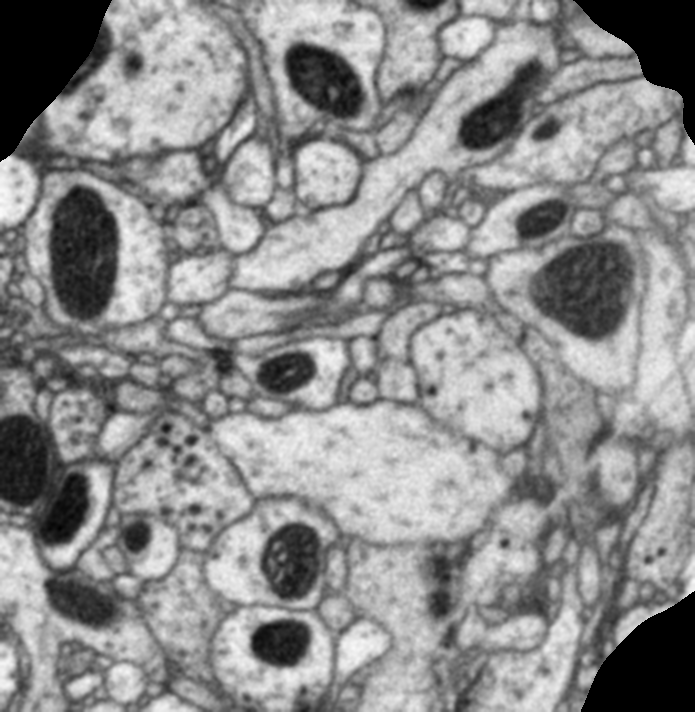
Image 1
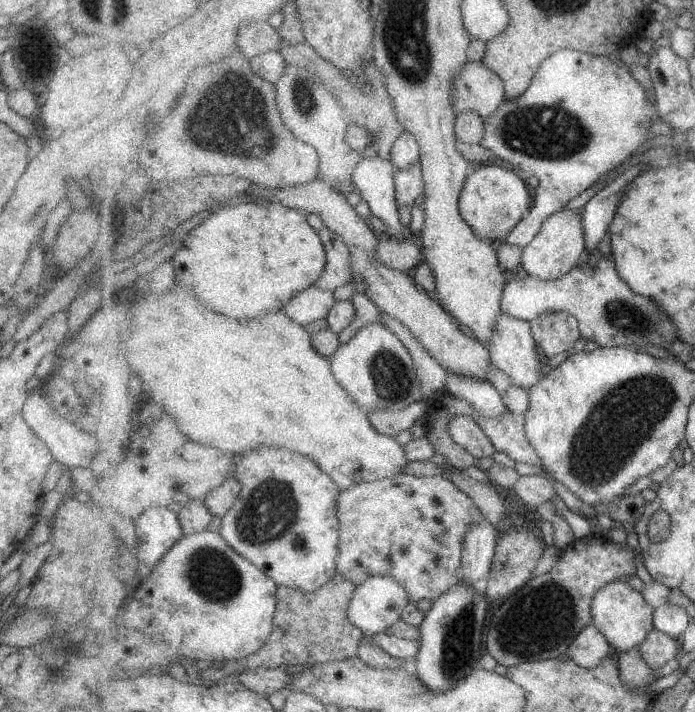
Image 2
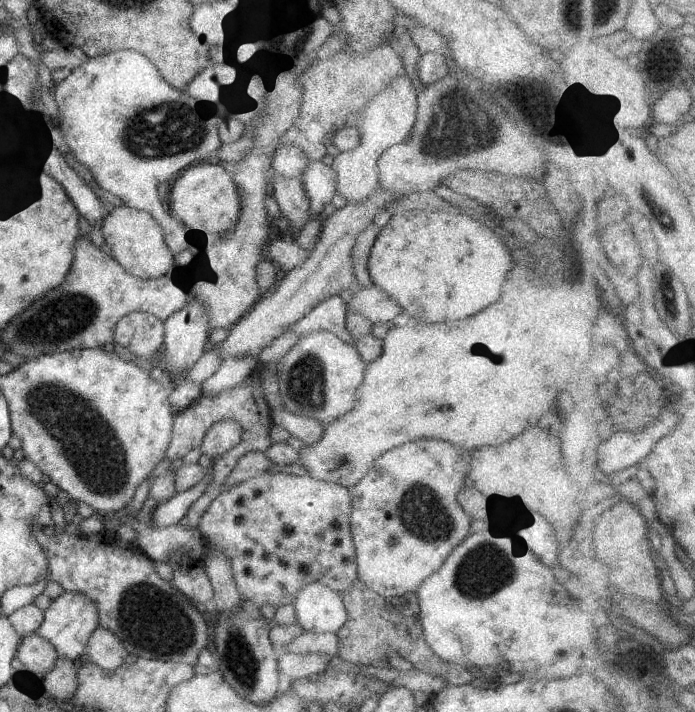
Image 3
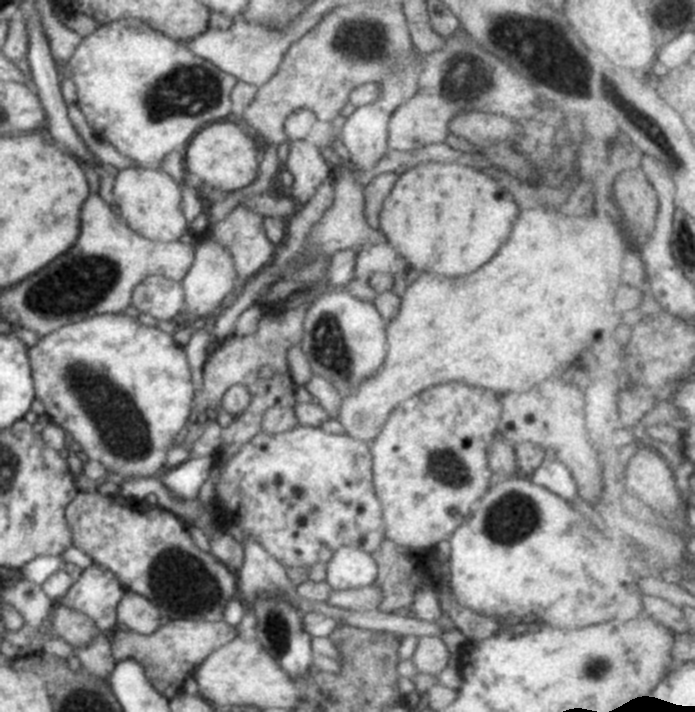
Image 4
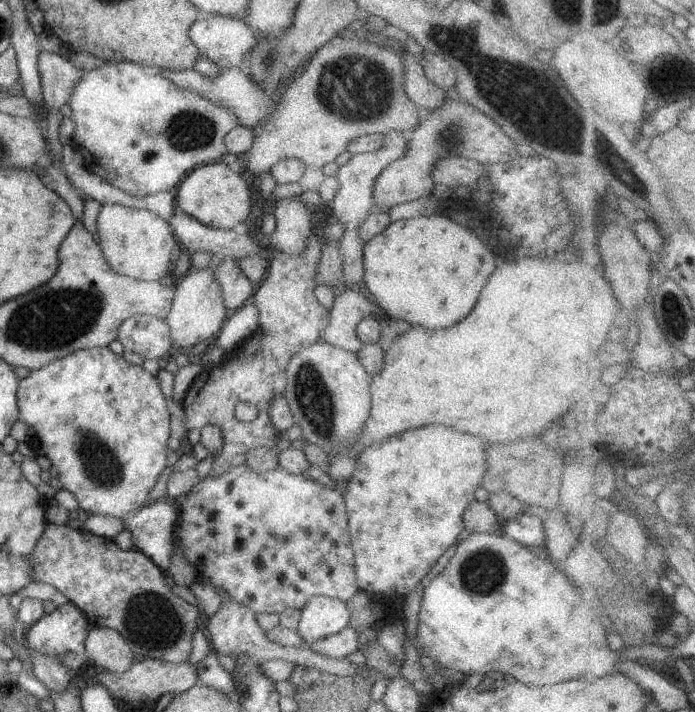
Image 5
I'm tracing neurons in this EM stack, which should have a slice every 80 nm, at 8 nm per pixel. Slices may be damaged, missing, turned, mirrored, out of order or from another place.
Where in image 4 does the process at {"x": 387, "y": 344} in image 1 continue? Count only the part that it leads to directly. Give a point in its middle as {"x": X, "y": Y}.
{"x": 381, "y": 186}

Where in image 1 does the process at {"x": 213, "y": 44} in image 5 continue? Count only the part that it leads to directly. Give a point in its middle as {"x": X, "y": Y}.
{"x": 464, "y": 38}

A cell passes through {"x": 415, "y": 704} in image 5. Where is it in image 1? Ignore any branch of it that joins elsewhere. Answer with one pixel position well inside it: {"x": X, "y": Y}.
{"x": 125, "y": 683}

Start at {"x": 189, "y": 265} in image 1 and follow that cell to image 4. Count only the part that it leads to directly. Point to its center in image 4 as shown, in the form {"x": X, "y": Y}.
{"x": 212, "y": 276}

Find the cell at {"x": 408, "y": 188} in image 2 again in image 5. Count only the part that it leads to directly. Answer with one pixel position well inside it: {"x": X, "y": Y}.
{"x": 291, "y": 237}

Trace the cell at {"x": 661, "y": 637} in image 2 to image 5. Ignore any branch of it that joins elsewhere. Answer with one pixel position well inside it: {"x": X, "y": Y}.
{"x": 45, "y": 668}

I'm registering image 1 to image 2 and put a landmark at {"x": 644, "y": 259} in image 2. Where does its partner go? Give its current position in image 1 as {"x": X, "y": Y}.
{"x": 178, "y": 118}

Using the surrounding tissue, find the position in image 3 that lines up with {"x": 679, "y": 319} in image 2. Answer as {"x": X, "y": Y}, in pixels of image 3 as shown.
{"x": 15, "y": 319}

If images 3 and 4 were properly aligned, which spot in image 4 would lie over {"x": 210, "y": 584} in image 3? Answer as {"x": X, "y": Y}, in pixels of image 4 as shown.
{"x": 238, "y": 543}

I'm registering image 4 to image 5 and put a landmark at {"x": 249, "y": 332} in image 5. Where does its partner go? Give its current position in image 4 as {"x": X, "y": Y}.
{"x": 266, "y": 290}

